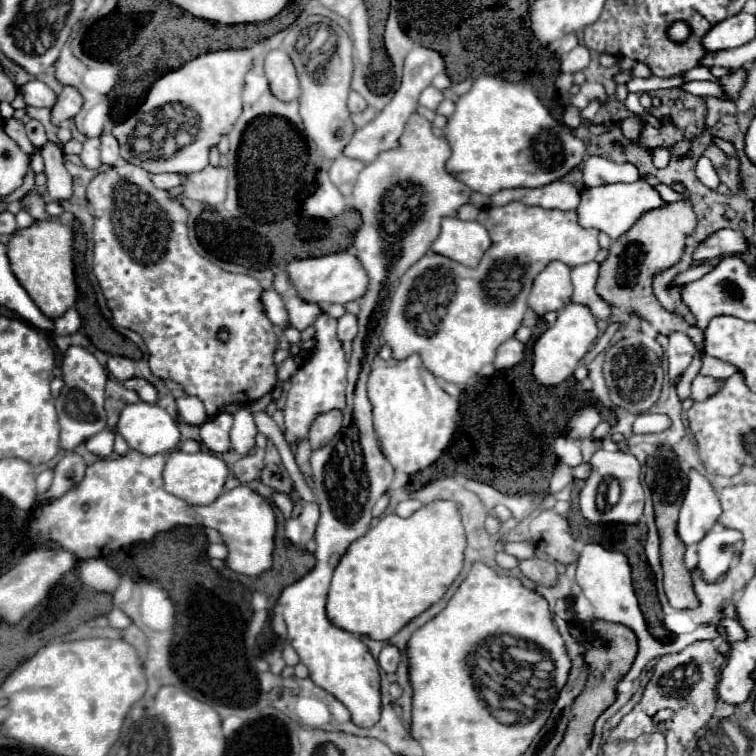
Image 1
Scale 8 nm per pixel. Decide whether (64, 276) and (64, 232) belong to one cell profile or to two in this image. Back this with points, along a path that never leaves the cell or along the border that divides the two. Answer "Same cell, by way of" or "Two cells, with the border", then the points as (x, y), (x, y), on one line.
Same cell, by way of (59, 254)

